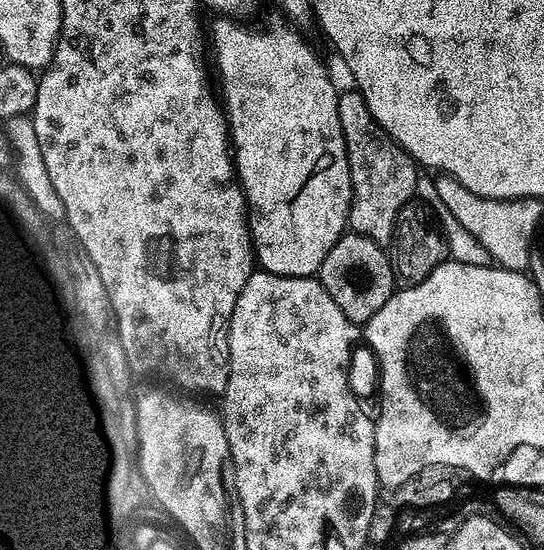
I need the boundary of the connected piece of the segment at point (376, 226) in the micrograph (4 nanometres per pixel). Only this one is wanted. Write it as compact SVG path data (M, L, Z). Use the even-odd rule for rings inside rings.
M350 94L339 95L336 111L337 131L343 140L347 179L351 183L351 202L347 204L347 227L354 234L363 235L372 244L390 244L399 211L414 200L411 198L415 195L416 168L390 142L384 141L376 134L369 122L363 100L358 94Z

